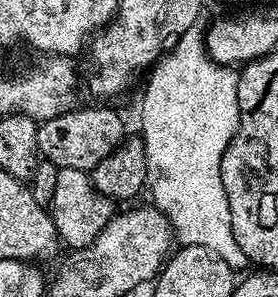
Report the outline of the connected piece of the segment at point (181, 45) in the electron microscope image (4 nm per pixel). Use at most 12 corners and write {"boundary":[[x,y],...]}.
{"boundary":[[194,22],[149,73],[146,190],[179,245],[235,272],[220,160],[239,120],[194,122],[194,90],[234,106],[239,71]]}

